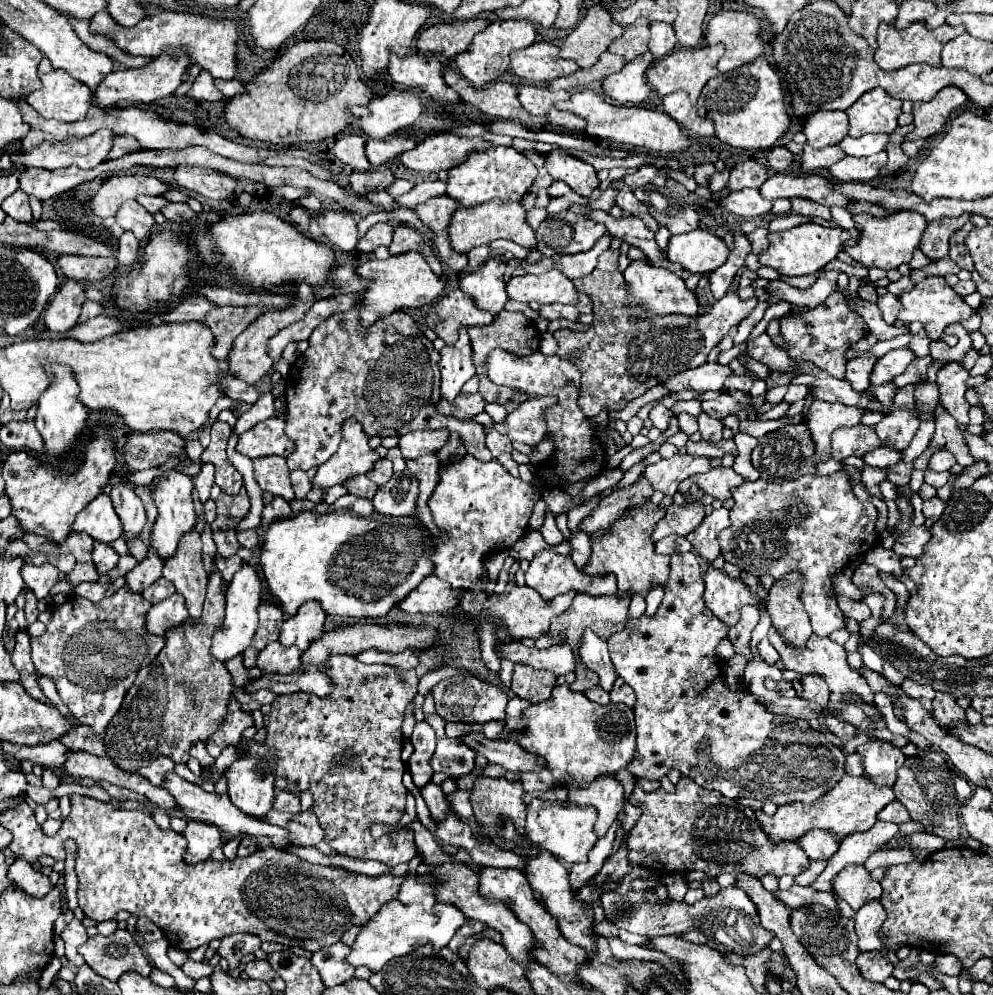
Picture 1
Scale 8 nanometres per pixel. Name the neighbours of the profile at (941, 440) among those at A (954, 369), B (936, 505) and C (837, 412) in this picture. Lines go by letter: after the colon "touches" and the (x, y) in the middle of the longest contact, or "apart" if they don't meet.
A: touches (949, 413)
B: apart
C: apart

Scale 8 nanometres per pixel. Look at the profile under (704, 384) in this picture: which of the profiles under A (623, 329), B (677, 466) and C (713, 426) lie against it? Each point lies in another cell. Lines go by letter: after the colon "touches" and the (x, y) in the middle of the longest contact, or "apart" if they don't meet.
A: touches (683, 370)
B: apart
C: apart

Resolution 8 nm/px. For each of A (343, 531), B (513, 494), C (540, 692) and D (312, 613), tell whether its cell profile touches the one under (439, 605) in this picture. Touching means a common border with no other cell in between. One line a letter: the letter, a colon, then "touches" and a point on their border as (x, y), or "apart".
A: touches (414, 588)
B: touches (447, 582)
C: apart
D: apart

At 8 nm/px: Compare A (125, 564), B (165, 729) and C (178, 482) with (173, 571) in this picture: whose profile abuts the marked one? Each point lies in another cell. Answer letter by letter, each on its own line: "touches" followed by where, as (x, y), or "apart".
A: apart
B: touches (202, 604)
C: touches (180, 541)

